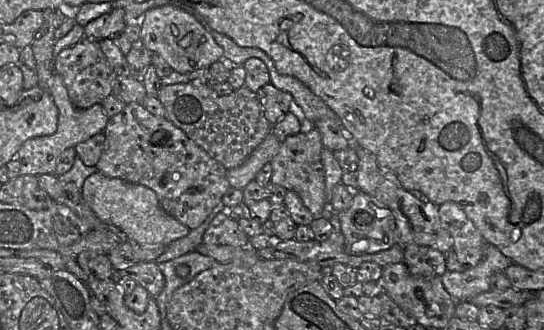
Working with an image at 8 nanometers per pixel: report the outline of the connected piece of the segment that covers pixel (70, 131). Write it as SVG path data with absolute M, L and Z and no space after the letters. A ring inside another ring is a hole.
M54 72L49 82L49 93L58 108L58 125L55 133L48 136L34 137L26 140L17 152L20 175L54 174L57 163L66 149L75 147L78 143L88 140L97 133L103 132L109 117L101 104L89 108L76 107L69 98L62 77Z

